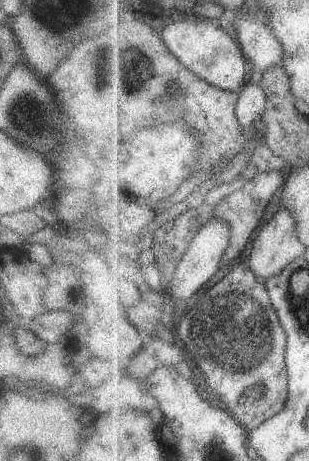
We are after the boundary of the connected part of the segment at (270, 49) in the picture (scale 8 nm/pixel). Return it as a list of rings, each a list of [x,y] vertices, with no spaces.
[[[237,18],[234,29],[246,55],[254,61],[256,69],[265,72],[274,66],[284,66],[285,49],[283,43],[276,37],[272,26],[266,22]]]

